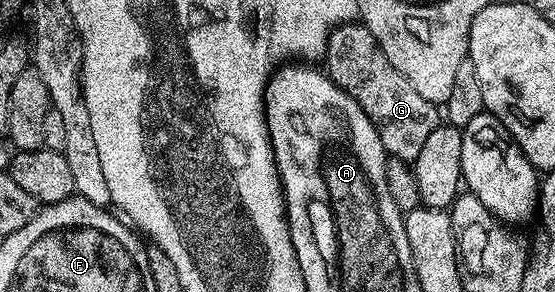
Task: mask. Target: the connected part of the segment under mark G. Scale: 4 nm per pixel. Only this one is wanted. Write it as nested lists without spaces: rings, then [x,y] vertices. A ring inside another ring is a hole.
[[[360,21],[343,23],[330,31],[325,59],[327,64],[329,63],[329,78],[338,83],[361,106],[363,113],[367,113],[383,141],[386,152],[392,158],[412,164],[423,150],[427,136],[439,126],[438,104],[427,101],[427,97],[420,95],[419,89],[415,89],[415,85],[411,85],[411,81],[403,77],[403,73],[399,73],[399,69],[395,69],[391,61],[387,61],[371,29],[367,29]]]

